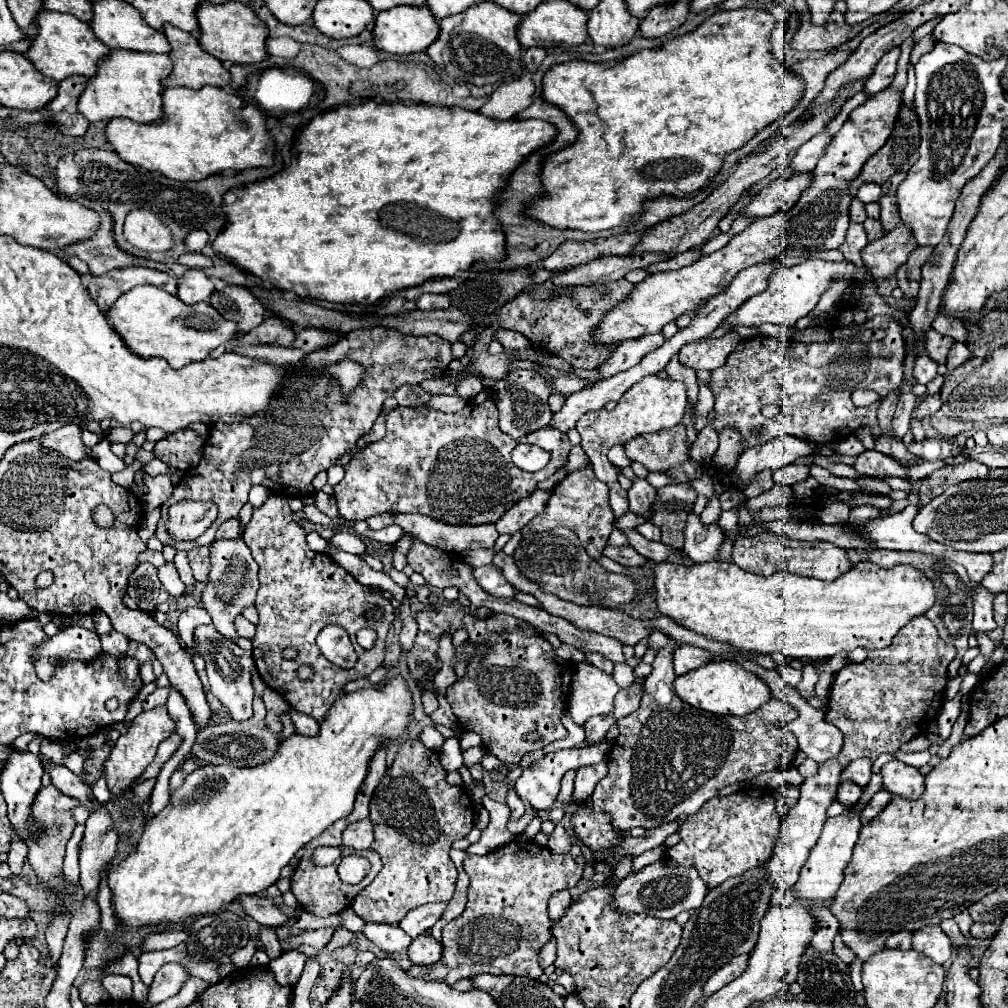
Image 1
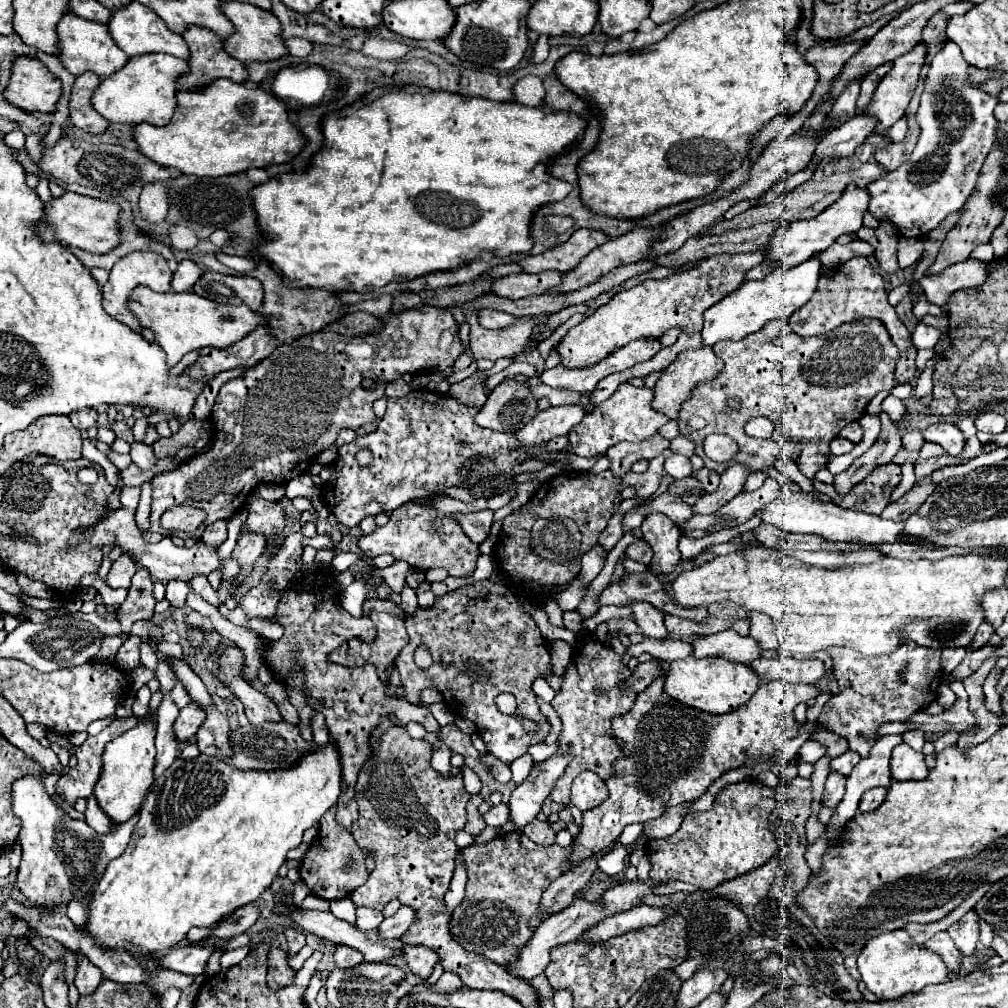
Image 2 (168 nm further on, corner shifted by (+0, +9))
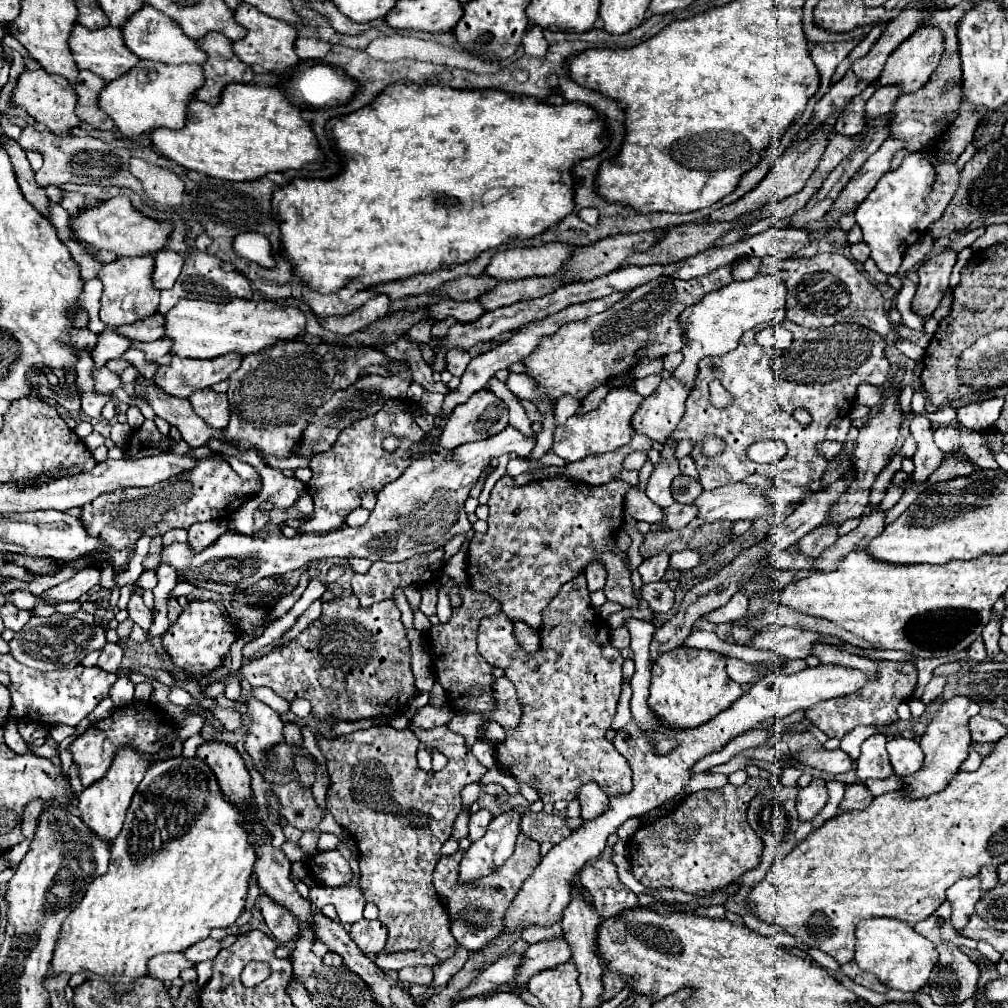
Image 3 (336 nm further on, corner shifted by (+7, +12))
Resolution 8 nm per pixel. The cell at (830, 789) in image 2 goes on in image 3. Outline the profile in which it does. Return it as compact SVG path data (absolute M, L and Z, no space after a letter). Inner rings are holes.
M811 781L807 787L799 789L797 793L797 815L799 821L813 821L813 817L819 815L819 811L827 803L827 787L825 781Z

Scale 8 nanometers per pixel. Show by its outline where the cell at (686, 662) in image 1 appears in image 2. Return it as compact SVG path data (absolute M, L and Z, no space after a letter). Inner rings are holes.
M724 630L710 636L694 638L692 642L692 658L710 658L722 656L726 660L736 660L742 664L750 664L752 660L762 656L762 650L750 636L740 636L734 630Z

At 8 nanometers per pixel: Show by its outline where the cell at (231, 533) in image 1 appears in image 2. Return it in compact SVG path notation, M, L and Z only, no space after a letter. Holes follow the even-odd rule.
M218 520L210 526L206 526L206 530L202 534L202 540L212 544L212 546L220 546L226 540L226 520Z

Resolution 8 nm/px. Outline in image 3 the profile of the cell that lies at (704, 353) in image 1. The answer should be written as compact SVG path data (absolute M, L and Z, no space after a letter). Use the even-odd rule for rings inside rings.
M673 377L663 379L655 393L645 397L631 419L633 429L649 437L653 443L665 443L685 413L689 391L685 391L685 387L675 381L677 379Z

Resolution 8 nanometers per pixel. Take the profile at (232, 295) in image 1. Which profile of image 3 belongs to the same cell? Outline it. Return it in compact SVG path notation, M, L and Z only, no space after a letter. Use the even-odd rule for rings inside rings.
M191 249L185 257L185 265L181 269L181 275L177 277L175 285L167 291L161 291L161 303L159 303L159 313L167 315L169 309L173 307L173 303L177 303L179 299L201 299L201 301L211 301L211 303L227 303L233 299L251 299L253 297L253 289L251 283L245 275L241 275L239 271L223 271L221 269L221 259L199 251L199 249Z

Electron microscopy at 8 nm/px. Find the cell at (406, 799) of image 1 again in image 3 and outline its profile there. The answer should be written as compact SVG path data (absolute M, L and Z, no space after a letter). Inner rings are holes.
M409 724L409 729L403 729L403 731L397 731L397 729L393 729L393 727L389 727L389 725L379 725L379 727L371 727L371 729L365 729L365 731L355 731L355 733L351 733L351 735L343 735L343 737L337 737L337 739L319 739L319 749L325 753L325 757L327 757L327 761L329 761L329 779L331 779L331 785L329 785L329 789L327 789L327 811L335 817L335 821L341 825L341 827L345 827L345 831L355 839L355 843L357 843L357 849L359 849L359 853L361 853L361 857L359 857L359 867L361 867L361 889L363 889L363 893L365 893L365 899L367 901L375 901L377 903L377 907L379 907L379 921L387 927L387 945L385 945L385 953L399 953L399 951L407 951L407 949L421 949L421 951L429 951L429 953L433 953L433 955L437 955L439 959L449 959L453 953L455 953L455 947L457 947L457 943L455 943L455 939L453 939L453 935L451 935L451 931L449 931L449 917L447 917L447 913L445 913L445 909L441 907L441 901L437 899L437 891L435 891L435 887L433 887L433 869L435 869L435 865L437 865L437 861L439 861L439 857L441 857L441 845L451 837L451 829L453 829L453 821L455 821L455 817L457 817L457 813L461 811L461 789L465 787L465 785L469 785L469 783L475 783L475 781L479 781L485 773L487 773L487 769L473 757L473 753L471 753L471 749L465 745L465 739L459 735L459 733L453 733L453 731L449 731L447 726L435 727L430 730L424 730L415 728L413 724ZM417 741L425 743L428 747L435 748L441 753L447 753L447 767L445 767L445 771L439 771L439 773L433 773L433 777L429 779L429 773L425 773L425 771L421 771L419 769L419 765L417 765L417 757L415 757L415 753L417 753Z

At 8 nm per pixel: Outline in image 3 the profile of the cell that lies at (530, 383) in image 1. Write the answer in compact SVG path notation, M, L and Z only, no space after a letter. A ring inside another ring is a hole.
M489 389L477 391L467 403L455 407L441 431L439 445L447 451L469 441L481 441L501 433L509 423L509 409Z

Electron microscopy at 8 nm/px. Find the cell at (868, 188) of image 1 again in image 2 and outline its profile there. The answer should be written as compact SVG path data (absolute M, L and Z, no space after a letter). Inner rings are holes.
M946 42L932 58L928 76L924 80L924 92L920 98L920 106L916 112L916 120L920 124L920 138L918 144L910 156L908 162L904 162L898 170L888 172L876 182L870 182L866 186L870 194L870 212L878 220L890 220L898 226L902 236L908 238L920 238L928 234L932 228L936 228L948 214L960 210L960 206L966 202L968 194L974 190L976 176L980 172L980 166L992 148L992 142L996 140L998 120L994 116L994 108L1000 102L998 96L990 96L984 92L978 84L968 82L968 68L970 64L964 60L960 48L954 42Z

